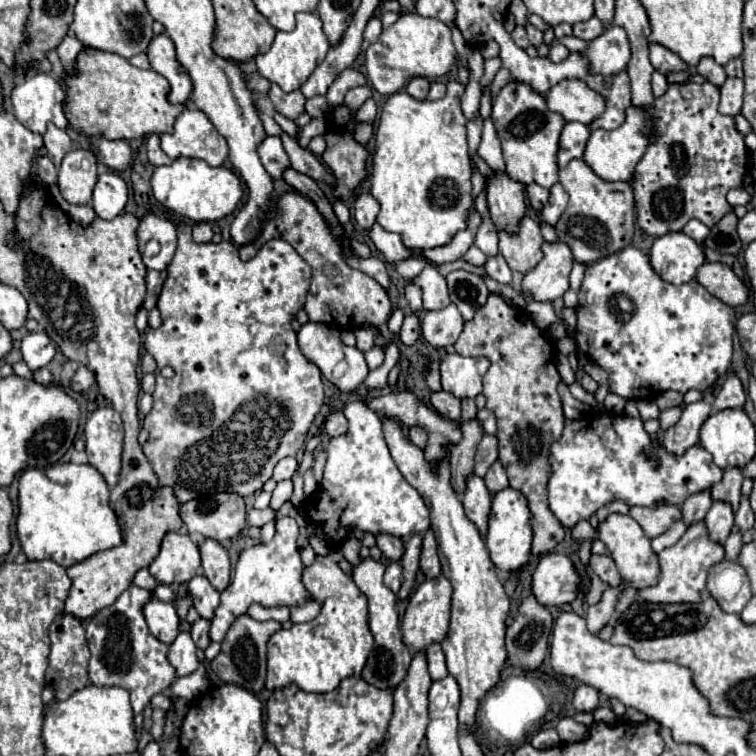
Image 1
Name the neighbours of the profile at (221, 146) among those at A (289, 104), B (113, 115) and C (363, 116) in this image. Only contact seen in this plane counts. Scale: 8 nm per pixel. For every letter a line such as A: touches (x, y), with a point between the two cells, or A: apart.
A: apart
B: touches (174, 123)
C: apart

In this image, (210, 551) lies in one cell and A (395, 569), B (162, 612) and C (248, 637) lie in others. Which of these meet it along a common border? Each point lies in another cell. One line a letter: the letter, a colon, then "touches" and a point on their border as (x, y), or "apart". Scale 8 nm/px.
A: apart
B: apart
C: apart

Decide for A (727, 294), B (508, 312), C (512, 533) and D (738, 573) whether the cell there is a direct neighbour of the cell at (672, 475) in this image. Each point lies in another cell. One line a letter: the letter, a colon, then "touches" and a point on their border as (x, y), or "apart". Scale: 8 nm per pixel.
A: apart
B: touches (549, 477)
C: apart
D: apart

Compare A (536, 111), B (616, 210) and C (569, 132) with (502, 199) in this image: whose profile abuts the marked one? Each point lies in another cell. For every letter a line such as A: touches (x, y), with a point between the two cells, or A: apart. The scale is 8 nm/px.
A: touches (515, 180)
B: apart
C: apart

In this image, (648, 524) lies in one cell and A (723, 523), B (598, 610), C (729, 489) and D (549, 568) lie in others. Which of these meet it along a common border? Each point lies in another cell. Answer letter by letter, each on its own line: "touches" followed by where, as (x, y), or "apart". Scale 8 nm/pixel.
A: apart
B: apart
C: apart
D: apart

